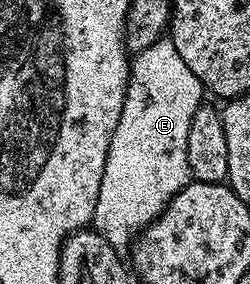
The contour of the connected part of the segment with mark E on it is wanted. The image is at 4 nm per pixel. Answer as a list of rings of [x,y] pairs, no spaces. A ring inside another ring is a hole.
[[[169,38],[157,40],[152,46],[148,46],[143,52],[139,52],[133,57],[130,65],[130,85],[126,88],[126,97],[124,98],[124,110],[120,114],[120,122],[116,126],[116,130],[112,134],[112,142],[108,146],[108,158],[104,166],[104,178],[100,182],[100,194],[98,195],[92,221],[93,231],[103,236],[113,248],[125,250],[128,247],[127,249],[129,249],[138,240],[142,230],[154,223],[158,219],[158,216],[165,211],[166,207],[170,204],[170,199],[180,189],[191,183],[192,177],[190,167],[188,166],[188,154],[186,153],[188,150],[188,126],[192,122],[192,114],[196,114],[198,105],[203,101],[203,98],[204,89],[202,84],[196,78],[196,74],[192,74],[192,70],[188,70],[187,64],[184,63],[184,58],[180,58],[180,50],[176,50],[173,40]]]

